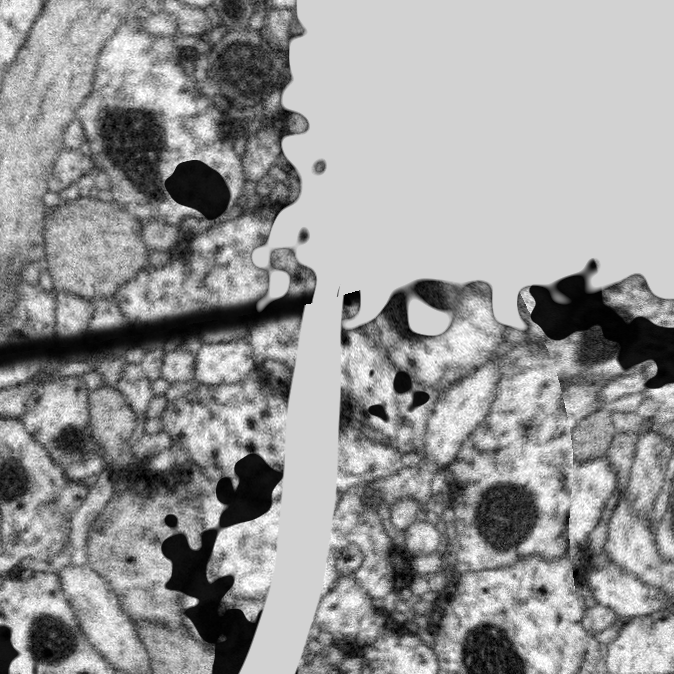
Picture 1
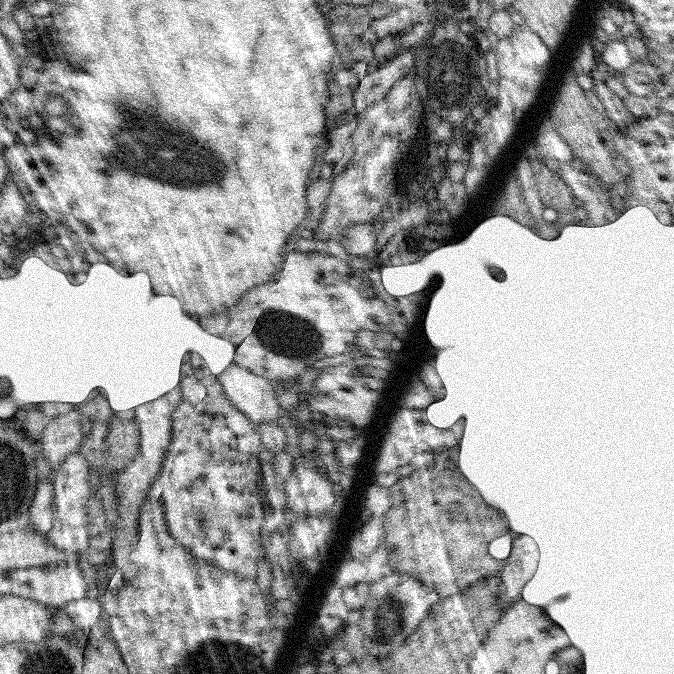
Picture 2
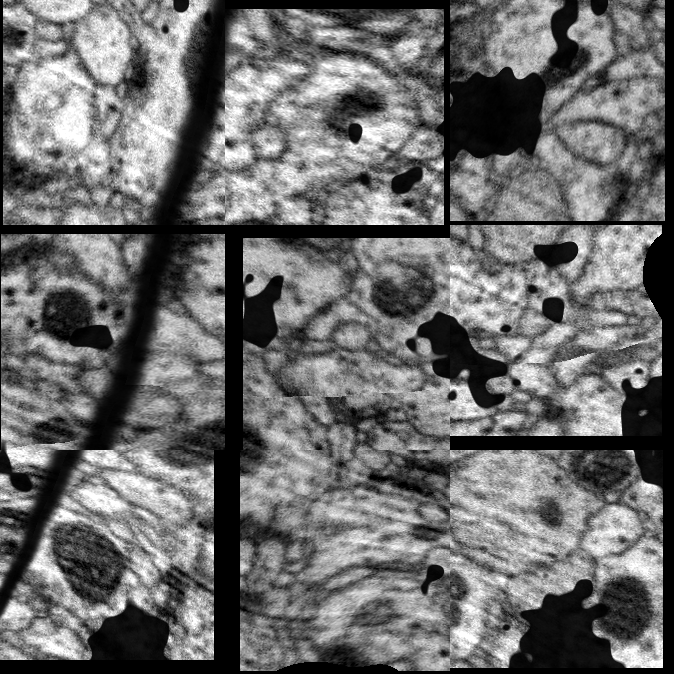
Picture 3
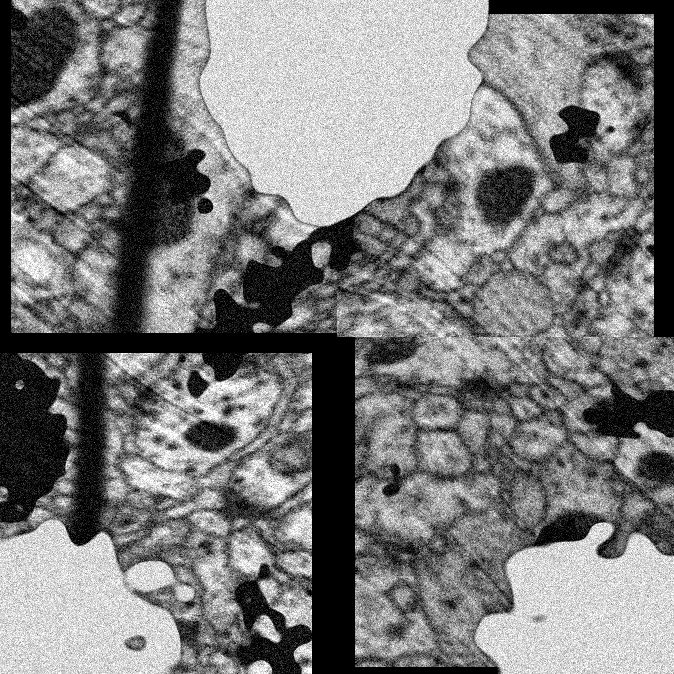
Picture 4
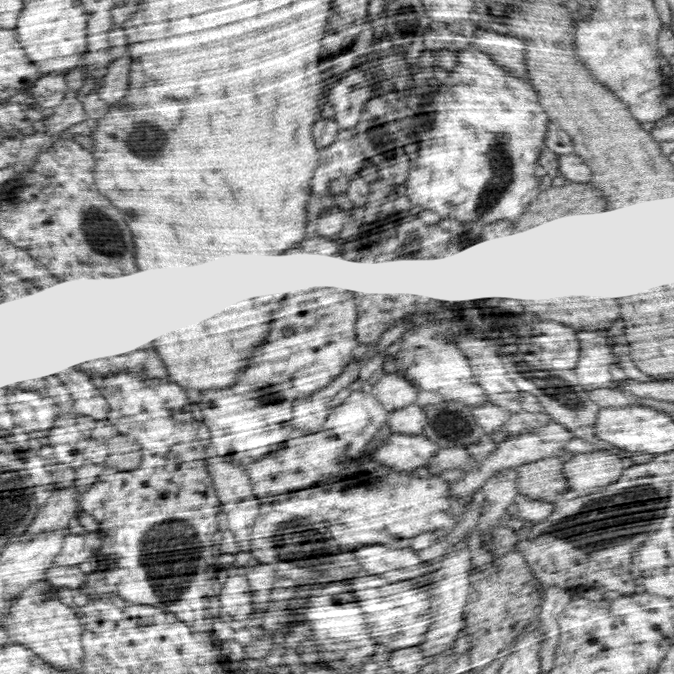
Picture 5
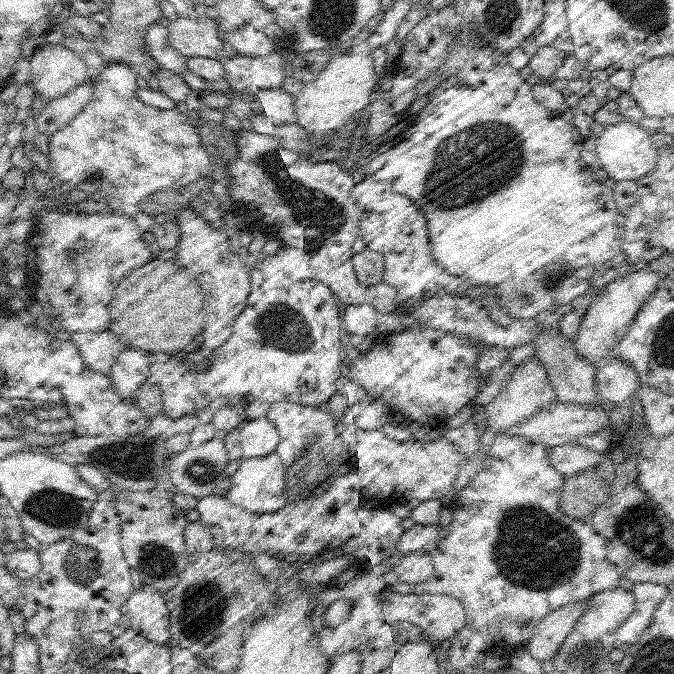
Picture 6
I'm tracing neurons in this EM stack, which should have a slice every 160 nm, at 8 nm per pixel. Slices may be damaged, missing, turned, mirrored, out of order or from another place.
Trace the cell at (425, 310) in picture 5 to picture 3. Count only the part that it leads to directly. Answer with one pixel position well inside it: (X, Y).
(418, 300)

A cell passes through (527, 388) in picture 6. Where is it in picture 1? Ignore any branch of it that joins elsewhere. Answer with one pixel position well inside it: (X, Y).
(456, 413)

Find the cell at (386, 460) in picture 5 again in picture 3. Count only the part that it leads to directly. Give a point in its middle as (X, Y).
(460, 401)

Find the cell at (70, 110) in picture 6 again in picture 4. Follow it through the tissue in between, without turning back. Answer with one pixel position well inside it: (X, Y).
(621, 175)

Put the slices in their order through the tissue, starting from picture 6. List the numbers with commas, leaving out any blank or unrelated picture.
6, 3, 4, 2, 1, 5

